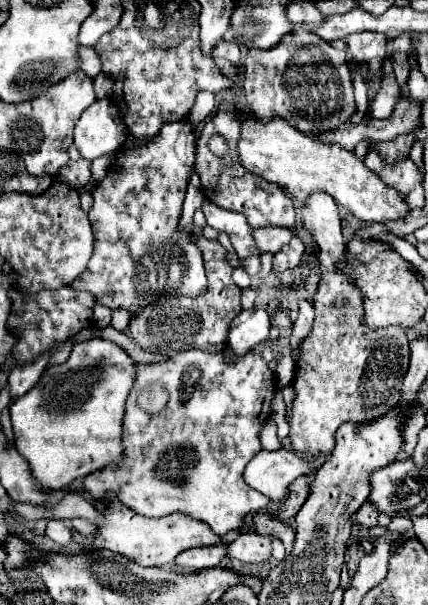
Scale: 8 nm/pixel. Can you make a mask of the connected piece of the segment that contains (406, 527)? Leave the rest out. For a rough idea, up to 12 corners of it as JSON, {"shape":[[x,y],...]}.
{"shape":[[392,517],[390,531],[407,532],[412,521],[406,517]]}

